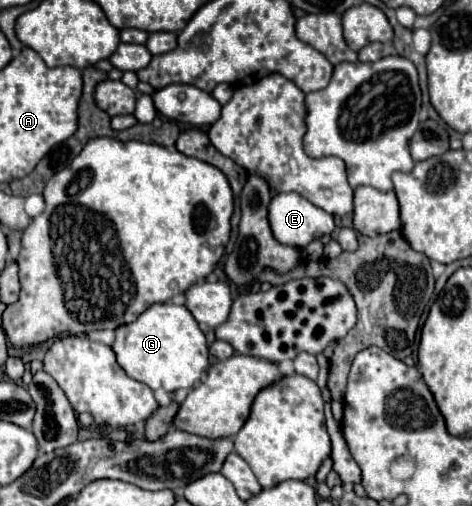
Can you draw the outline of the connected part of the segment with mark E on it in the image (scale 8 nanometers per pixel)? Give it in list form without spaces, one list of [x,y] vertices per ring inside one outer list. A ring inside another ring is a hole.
[[[277,193],[269,205],[269,223],[271,223],[273,235],[279,243],[295,245],[295,247],[305,247],[313,239],[319,239],[319,237],[331,233],[335,227],[333,215],[329,215],[321,207],[313,205],[309,199],[305,199],[299,193]]]

